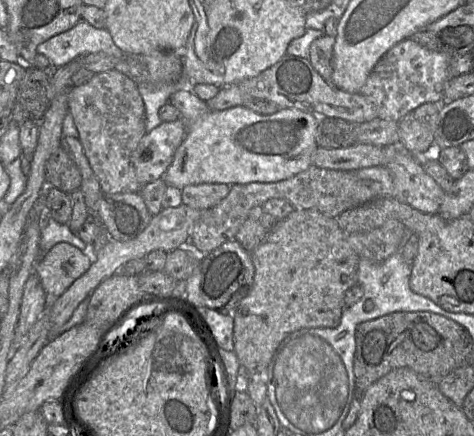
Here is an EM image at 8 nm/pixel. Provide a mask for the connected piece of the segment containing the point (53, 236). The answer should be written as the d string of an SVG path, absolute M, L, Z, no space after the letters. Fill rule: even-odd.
M47 216L46 225L41 229L39 243L41 255L60 242L67 242L80 249L89 257L91 263L96 261L97 253L92 245L86 245L77 234L71 231L68 224L58 223L52 217Z

